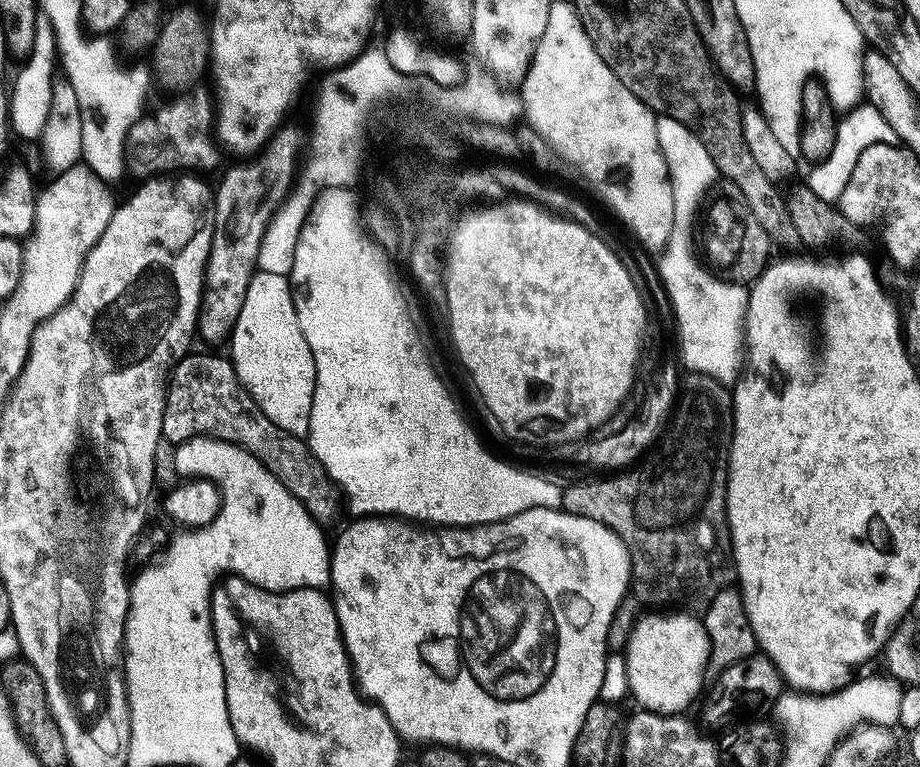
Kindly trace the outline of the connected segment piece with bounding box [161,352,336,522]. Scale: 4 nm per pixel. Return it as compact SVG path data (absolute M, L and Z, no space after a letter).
M208 352L189 354L176 363L174 382L167 385L164 393L164 417L161 433L172 446L185 444L196 437L212 437L237 444L246 450L318 522L332 520L336 516L336 500L332 497L333 487L322 478L321 469L312 458L308 445L301 437L284 432L266 414L262 414L254 398L240 384L231 361L227 357L211 356Z

